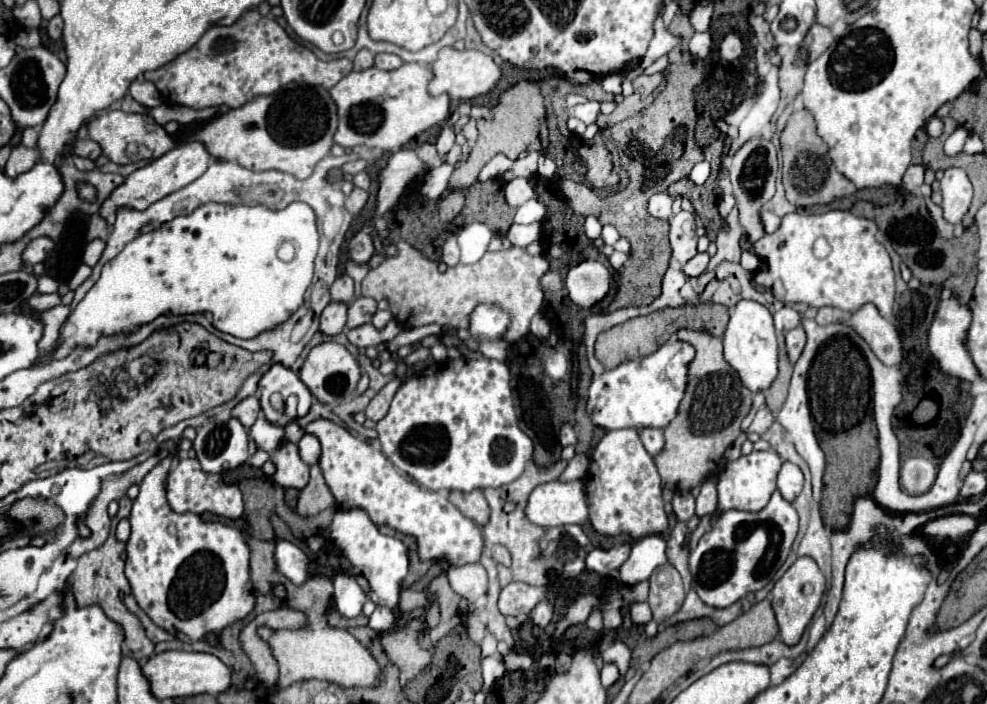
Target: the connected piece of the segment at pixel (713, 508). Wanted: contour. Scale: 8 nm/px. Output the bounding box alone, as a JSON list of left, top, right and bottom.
[689,480,799,607]

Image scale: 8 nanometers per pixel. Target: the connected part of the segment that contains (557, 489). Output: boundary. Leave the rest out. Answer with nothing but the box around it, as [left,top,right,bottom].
[525,481,589,529]

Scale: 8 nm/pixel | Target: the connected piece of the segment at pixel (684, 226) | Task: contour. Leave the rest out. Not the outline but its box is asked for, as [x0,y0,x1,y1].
[671,211,697,265]

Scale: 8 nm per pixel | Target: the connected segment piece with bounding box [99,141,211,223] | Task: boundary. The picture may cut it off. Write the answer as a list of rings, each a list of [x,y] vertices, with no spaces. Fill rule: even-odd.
[[[187,141],[183,145],[177,145],[171,151],[167,151],[163,157],[159,157],[159,159],[151,161],[149,165],[133,171],[125,179],[125,183],[121,187],[117,187],[111,193],[111,197],[101,205],[101,211],[99,213],[107,221],[111,219],[111,223],[113,223],[115,213],[117,213],[117,207],[125,207],[127,205],[127,207],[133,207],[133,209],[143,211],[151,203],[163,199],[165,195],[169,195],[169,193],[173,193],[173,191],[189,185],[193,179],[197,179],[199,175],[203,175],[205,169],[207,169],[207,165],[209,165],[209,161],[211,161],[211,155],[209,155],[209,151],[205,149],[205,145],[201,141]]]

